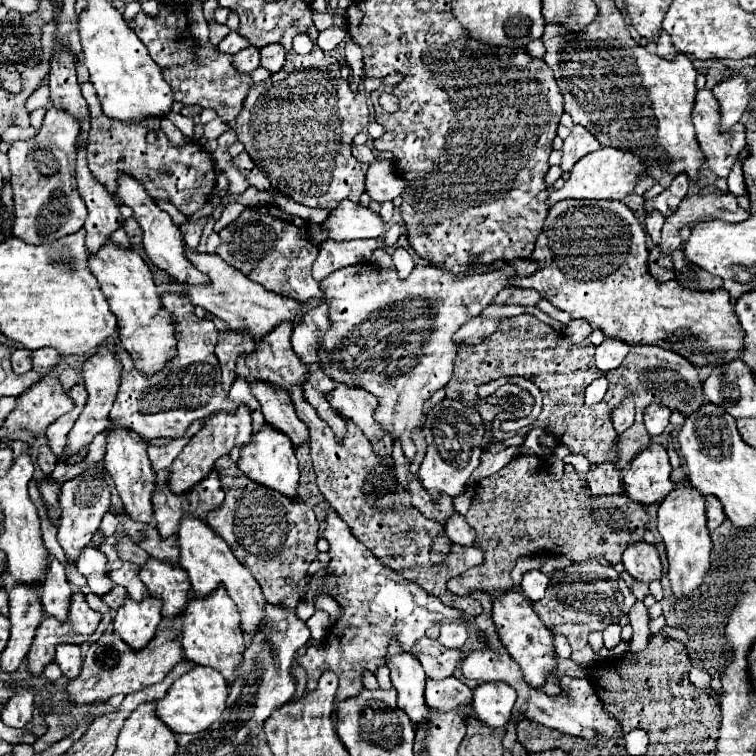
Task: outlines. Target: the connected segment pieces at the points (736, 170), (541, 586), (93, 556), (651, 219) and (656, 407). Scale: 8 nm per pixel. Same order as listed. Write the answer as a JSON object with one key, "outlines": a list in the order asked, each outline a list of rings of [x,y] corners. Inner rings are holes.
{"outlines":[[[[737,160],[735,166],[731,168],[727,184],[729,184],[729,192],[735,194],[735,196],[747,194],[747,188],[745,188],[745,182],[743,182],[743,172],[741,172],[741,160]]],[[[531,570],[531,572],[523,574],[521,590],[531,602],[537,602],[537,600],[543,598],[543,594],[547,590],[547,584],[549,584],[549,576],[547,574],[543,574],[541,570]]],[[[91,546],[83,548],[79,558],[75,560],[79,574],[87,578],[91,592],[95,592],[97,596],[103,596],[103,592],[109,592],[109,588],[113,588],[113,582],[109,580],[105,570],[105,562],[107,558],[97,548],[91,548]]],[[[655,210],[655,212],[645,212],[645,220],[643,220],[643,224],[645,224],[645,230],[649,232],[649,236],[653,238],[653,242],[655,244],[659,244],[661,240],[659,240],[659,236],[661,236],[661,226],[663,226],[663,216]]],[[[649,404],[643,412],[643,420],[645,420],[645,428],[651,436],[659,436],[663,434],[663,430],[669,424],[669,414],[671,410],[663,404]]]]}

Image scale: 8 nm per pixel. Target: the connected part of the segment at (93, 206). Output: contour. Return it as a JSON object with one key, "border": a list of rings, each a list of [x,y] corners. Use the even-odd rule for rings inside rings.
{"border":[[[79,134],[77,138],[77,164],[75,164],[75,178],[77,178],[77,188],[87,204],[89,216],[85,220],[85,230],[87,230],[87,250],[97,252],[105,240],[109,240],[111,232],[121,226],[123,216],[119,212],[119,204],[109,194],[109,190],[91,174],[87,166],[87,152],[85,152],[85,142]]]}

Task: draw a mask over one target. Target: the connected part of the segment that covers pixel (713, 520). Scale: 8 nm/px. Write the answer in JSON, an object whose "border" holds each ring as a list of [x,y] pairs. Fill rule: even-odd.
{"border":[[[707,496],[705,500],[707,500],[707,526],[709,526],[709,530],[715,530],[725,520],[725,512],[723,512],[717,496]]]}

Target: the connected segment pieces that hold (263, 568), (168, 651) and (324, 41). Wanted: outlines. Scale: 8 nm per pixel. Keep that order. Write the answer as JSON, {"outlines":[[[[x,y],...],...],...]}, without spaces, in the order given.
{"outlines":[[[[229,454],[215,462],[215,470],[221,476],[225,500],[217,510],[207,514],[207,524],[229,544],[235,558],[249,568],[261,584],[267,602],[285,604],[295,610],[305,594],[309,562],[317,558],[315,542],[319,538],[319,522],[313,510],[299,498],[289,498],[273,488],[257,484],[239,470]]],[[[171,628],[159,630],[155,638],[141,650],[129,648],[117,632],[105,632],[95,644],[89,646],[81,674],[69,682],[69,700],[73,704],[89,704],[107,700],[113,694],[137,692],[145,686],[161,682],[165,674],[181,660],[183,648],[179,644],[179,636],[175,636]]],[[[331,26],[331,28],[323,30],[323,32],[319,32],[317,44],[319,44],[325,52],[329,52],[329,50],[337,48],[345,36],[347,36],[347,32],[345,32],[343,28],[339,28],[339,26]]]]}

